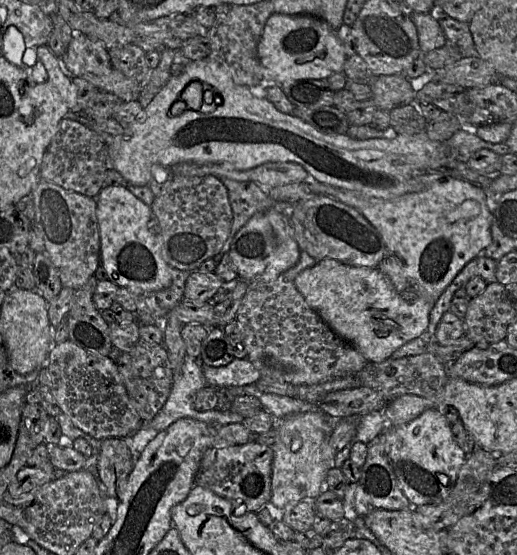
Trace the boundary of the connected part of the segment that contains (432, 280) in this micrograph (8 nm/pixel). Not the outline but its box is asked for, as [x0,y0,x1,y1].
[294,171,492,363]

